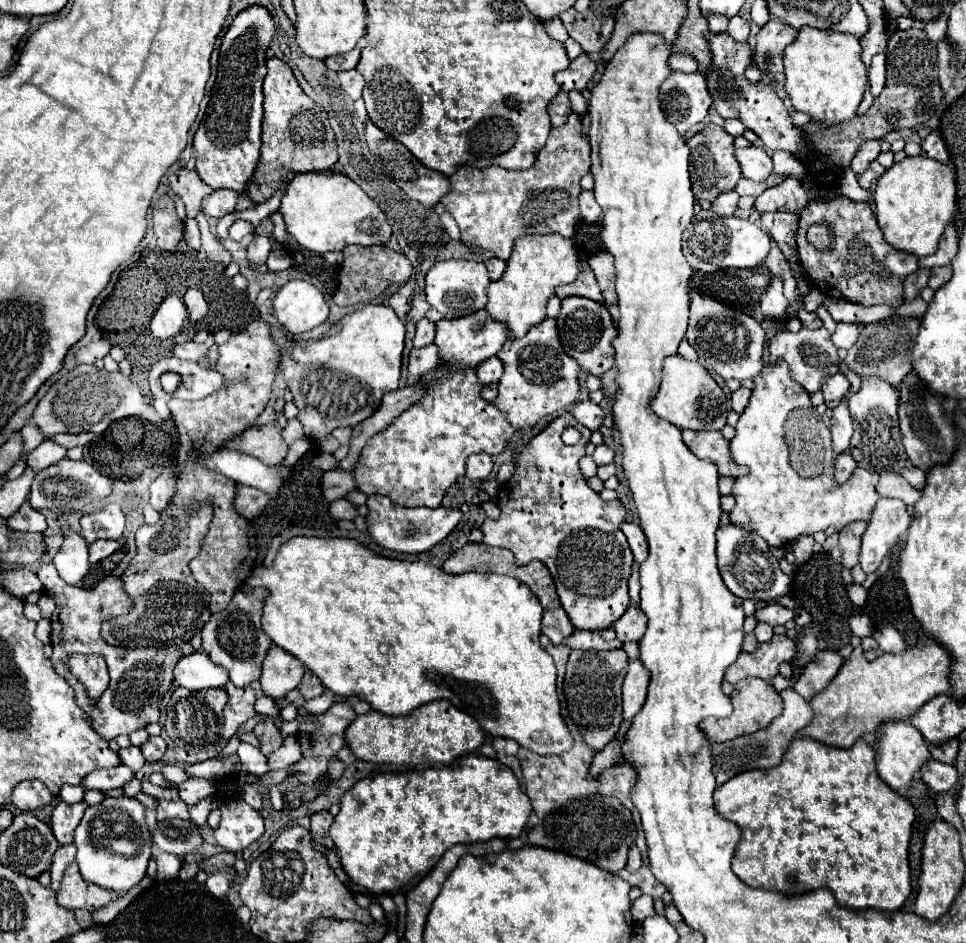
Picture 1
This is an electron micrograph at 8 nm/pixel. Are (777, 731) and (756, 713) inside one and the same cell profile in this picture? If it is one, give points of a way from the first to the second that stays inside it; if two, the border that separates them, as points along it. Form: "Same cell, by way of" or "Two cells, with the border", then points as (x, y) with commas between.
Two cells, with the border (711, 743), (729, 742), (734, 738), (753, 734), (758, 730), (767, 728), (770, 722), (783, 712), (783, 702), (779, 693)

